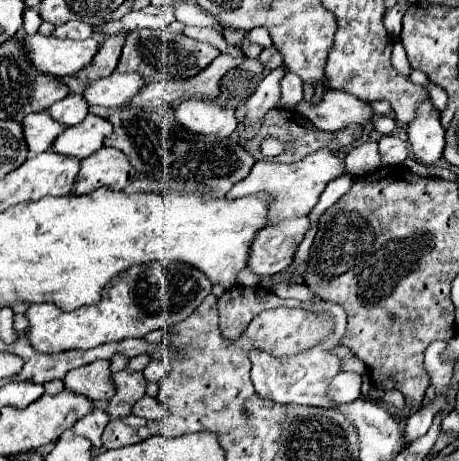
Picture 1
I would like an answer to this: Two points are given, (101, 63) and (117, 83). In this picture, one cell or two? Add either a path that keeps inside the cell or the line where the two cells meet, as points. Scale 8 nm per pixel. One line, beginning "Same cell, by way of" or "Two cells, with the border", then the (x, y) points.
Two cells, with the border (81, 94), (84, 91), (84, 88), (86, 88), (86, 86), (92, 80), (106, 78), (106, 76), (110, 76), (110, 74), (113, 74), (116, 71)

